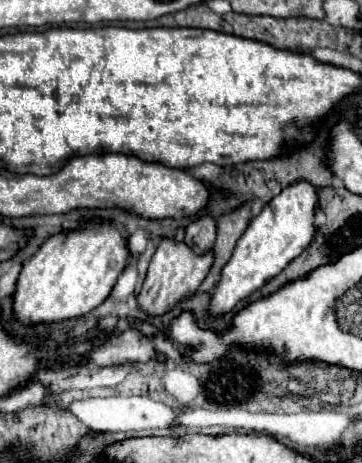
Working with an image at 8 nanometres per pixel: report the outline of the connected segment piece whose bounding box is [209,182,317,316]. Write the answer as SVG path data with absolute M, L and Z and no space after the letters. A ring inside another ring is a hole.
M297 182L285 188L279 196L275 196L259 216L251 220L243 236L237 240L231 260L223 266L221 278L211 290L209 314L223 316L231 312L241 300L247 300L253 292L265 286L271 278L275 278L295 256L299 256L315 234L315 208L317 208L317 192L309 182Z

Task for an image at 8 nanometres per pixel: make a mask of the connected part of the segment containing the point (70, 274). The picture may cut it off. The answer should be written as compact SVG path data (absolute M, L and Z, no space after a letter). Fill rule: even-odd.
M97 224L95 228L89 230L69 230L51 236L39 248L39 252L31 260L27 260L21 268L13 294L13 320L17 320L23 326L35 326L35 324L57 324L63 320L73 320L89 314L109 296L111 288L117 282L117 276L125 270L127 260L129 260L129 250L125 238L117 228L107 224Z

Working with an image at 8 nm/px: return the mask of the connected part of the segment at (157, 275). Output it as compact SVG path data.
M167 238L161 240L157 246L157 252L151 258L143 288L137 294L139 308L147 316L161 316L161 314L173 310L183 298L187 298L189 294L193 294L199 288L199 284L203 282L203 278L207 276L207 272L211 268L211 262L213 262L211 252L205 256L197 256L185 242L175 242L175 240L167 240Z

